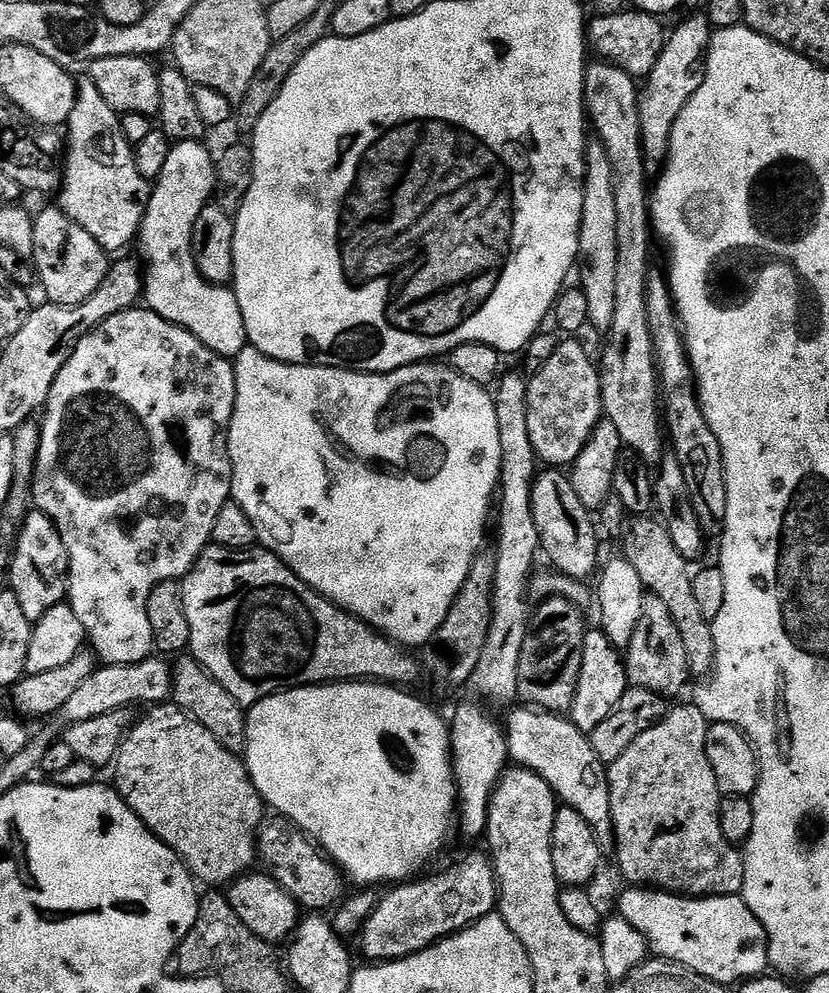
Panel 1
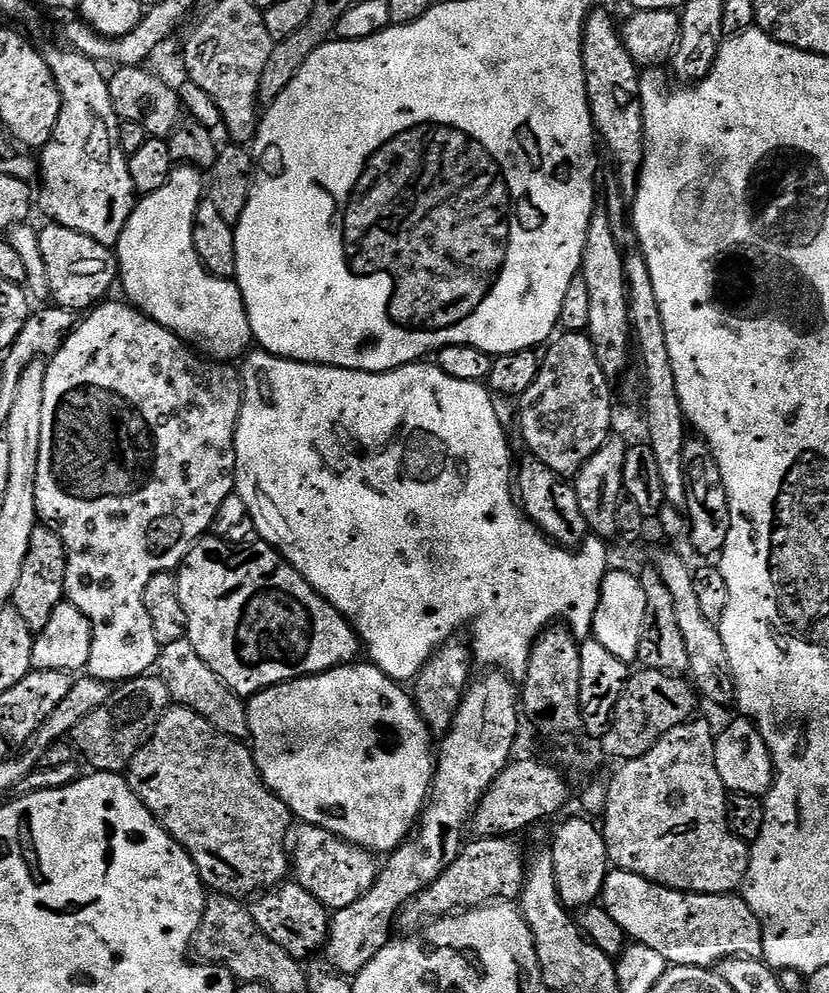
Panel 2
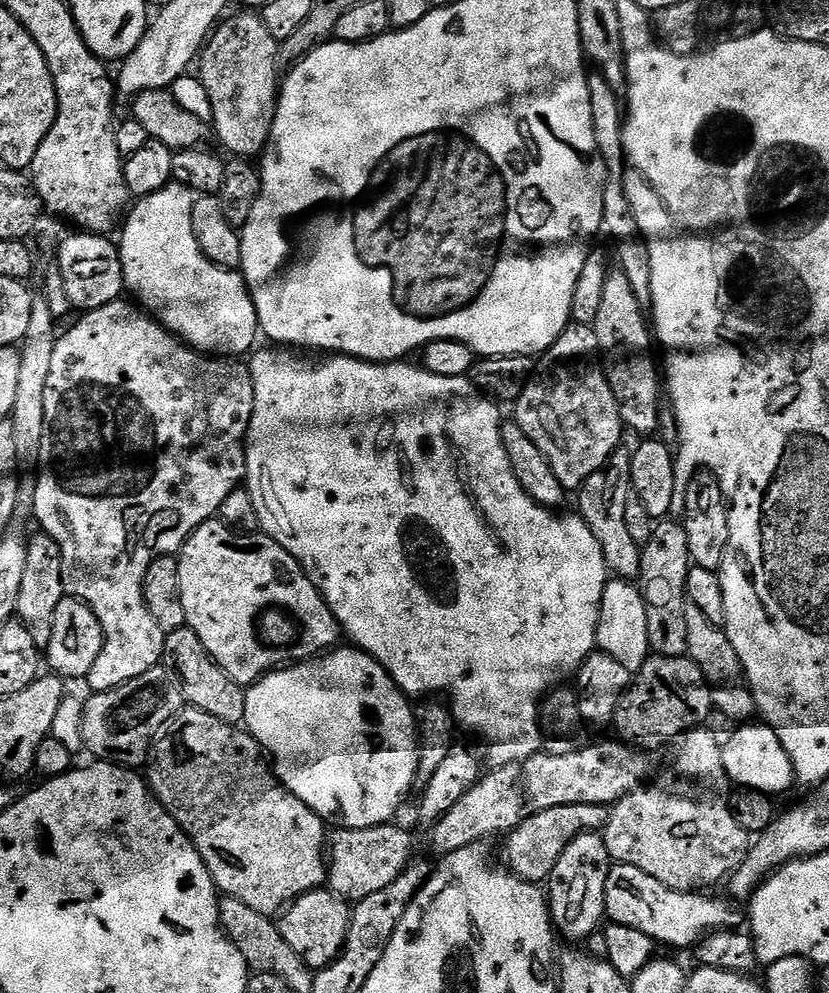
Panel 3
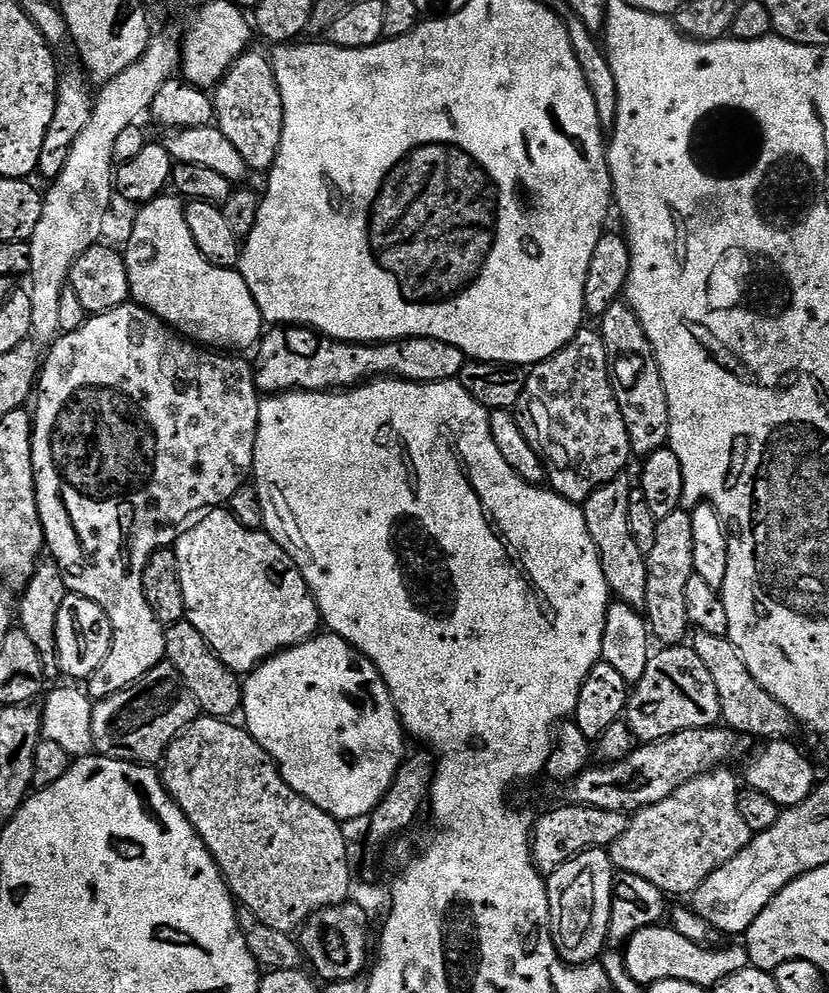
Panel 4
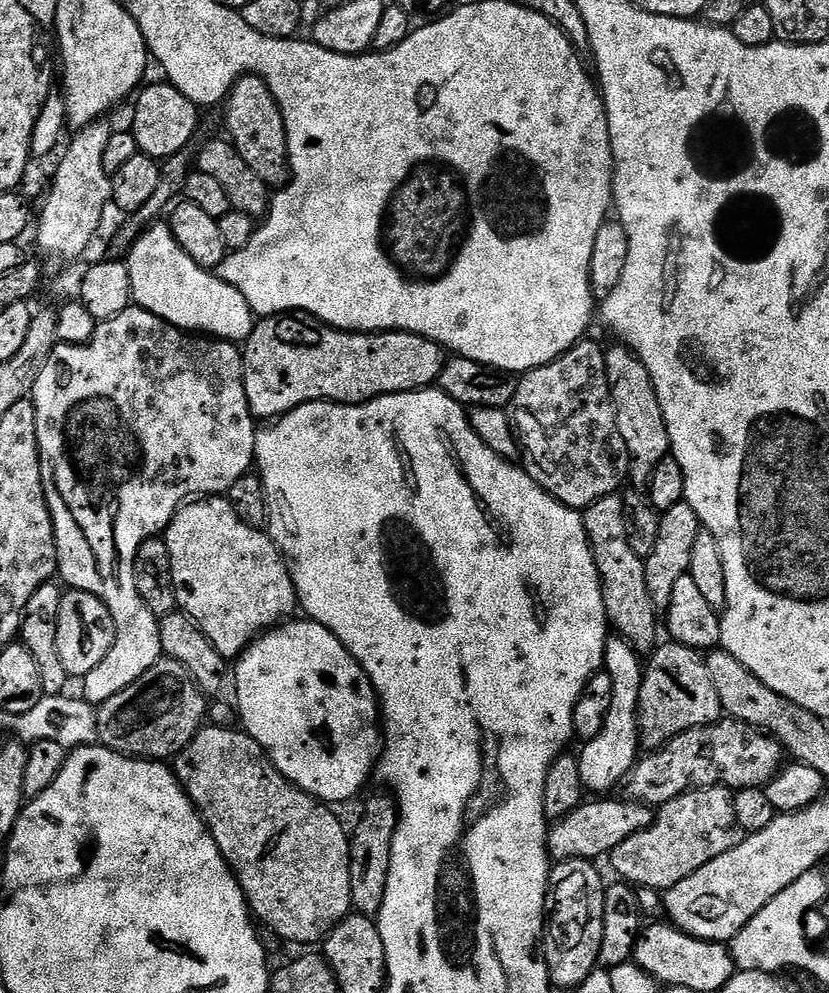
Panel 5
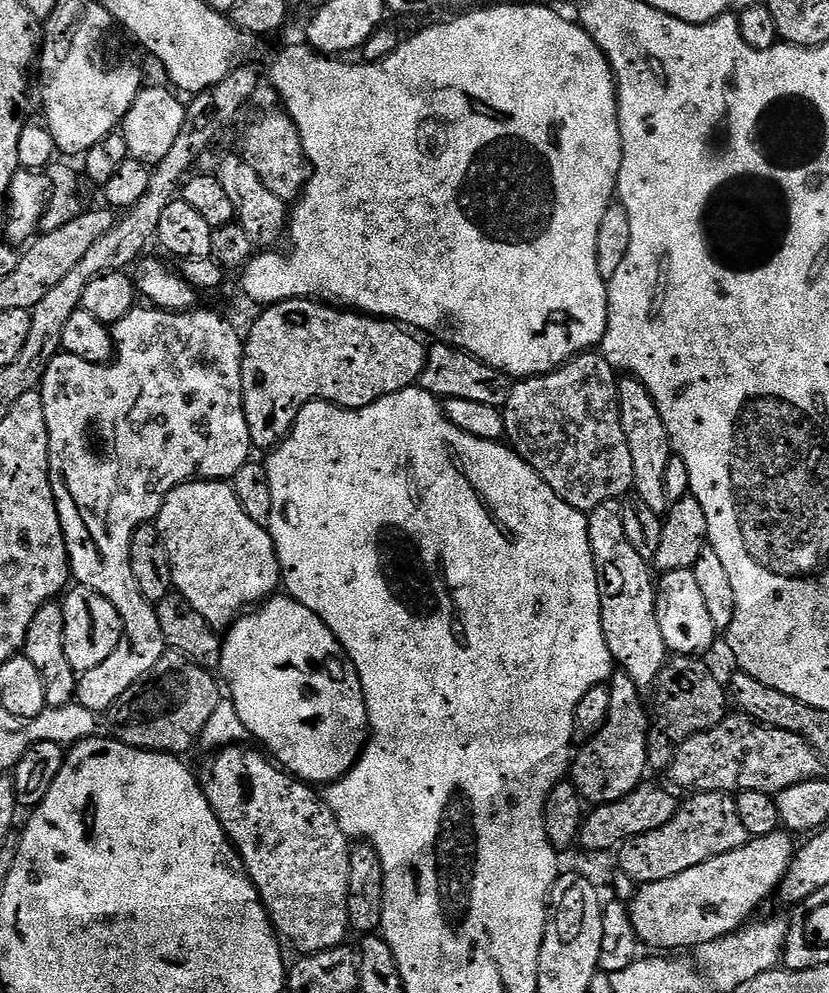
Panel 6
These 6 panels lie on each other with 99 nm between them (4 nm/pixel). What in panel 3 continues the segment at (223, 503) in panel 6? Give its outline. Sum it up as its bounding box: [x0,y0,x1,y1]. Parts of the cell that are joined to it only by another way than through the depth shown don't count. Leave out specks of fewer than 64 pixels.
[177,519,342,686]

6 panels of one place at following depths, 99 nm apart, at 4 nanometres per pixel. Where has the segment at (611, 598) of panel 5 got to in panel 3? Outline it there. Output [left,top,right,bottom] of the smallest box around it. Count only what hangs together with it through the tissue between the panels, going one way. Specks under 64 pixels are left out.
[578,450,641,578]

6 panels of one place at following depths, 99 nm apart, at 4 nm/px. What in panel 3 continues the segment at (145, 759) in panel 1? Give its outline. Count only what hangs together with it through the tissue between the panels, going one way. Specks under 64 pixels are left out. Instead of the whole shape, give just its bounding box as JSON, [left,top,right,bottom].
[146,706,326,918]

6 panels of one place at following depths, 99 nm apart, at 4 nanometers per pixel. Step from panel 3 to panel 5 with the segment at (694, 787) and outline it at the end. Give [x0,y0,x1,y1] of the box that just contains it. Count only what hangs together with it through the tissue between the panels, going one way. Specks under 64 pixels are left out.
[610,788,742,890]

